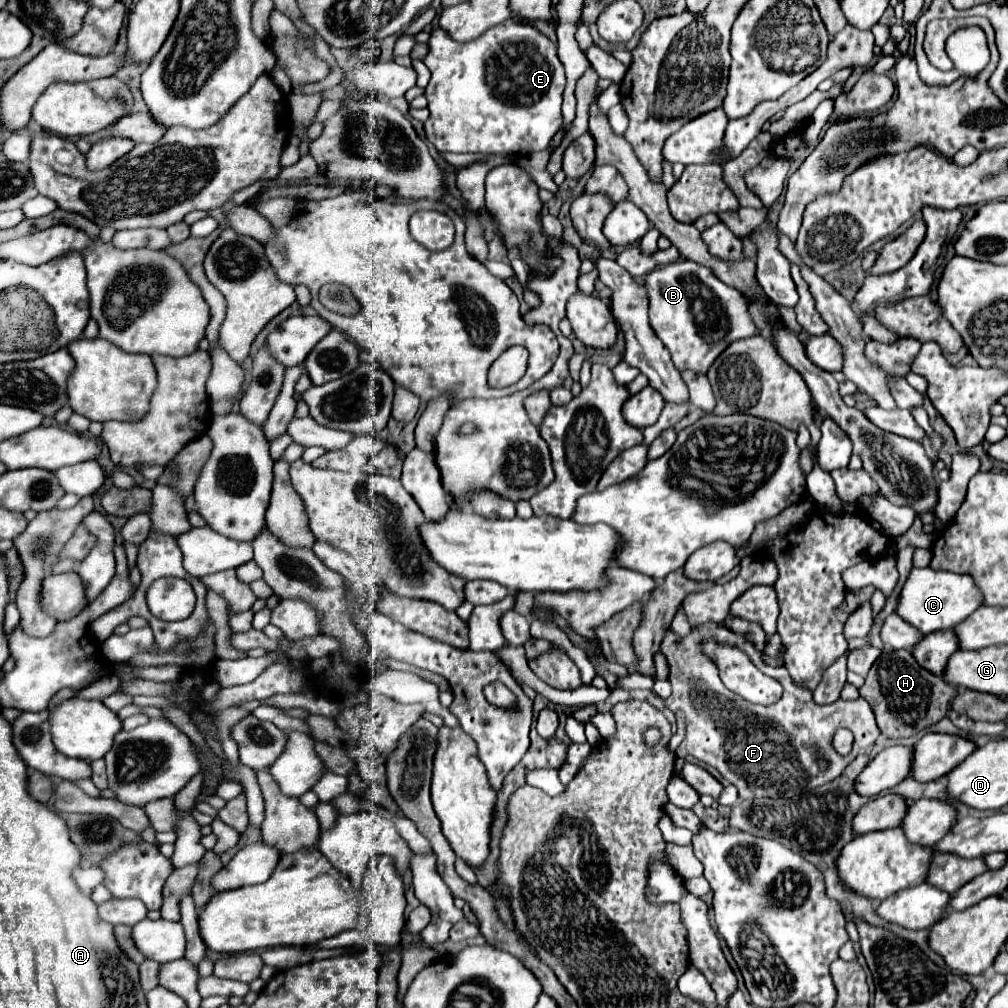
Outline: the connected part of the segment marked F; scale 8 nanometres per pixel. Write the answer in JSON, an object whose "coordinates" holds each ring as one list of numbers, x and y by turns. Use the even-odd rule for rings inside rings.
{"coordinates":[[706,622,706,624,700,624,696,628,690,630,688,636,684,638,678,638,676,632,672,628,666,628,666,634,664,634,664,640,660,644,660,652,666,656,666,662,668,662,668,682,672,684,672,694,670,698,664,700,664,706,670,710,670,712,682,712,684,714,684,720,686,720,686,738,684,742,678,746,676,754,678,756,694,756,696,760,700,762,706,762,710,766,714,766,728,782,732,782,736,788,738,788,738,794,740,798,748,800,752,796,756,798,762,798,762,796,768,796,768,798,792,798,800,792,806,792,806,790,812,790,816,786,822,786,834,778,838,778,842,774,842,770,862,752,862,750,868,750,878,738,880,738,880,728,876,728,876,720,874,720,874,712,870,708,870,704,862,698,856,698,856,700,836,700,834,704,828,704,828,706,816,706,814,700,812,700,812,694,800,686,796,686,788,674,786,668,772,668,768,664,764,664,762,660,762,652,756,650,750,634,740,634,740,632,734,632,730,628,726,628,722,622,716,624,716,622],[706,636,714,636,718,642,724,642,724,644,732,644,732,646,738,646,742,648,750,660,756,664,758,670,762,670,764,674,776,678,782,686,784,686,784,694,778,702,770,704,770,706,760,706,760,704,746,704,746,700,734,696,734,692,730,692,720,676,718,676,718,668,716,664,706,658,700,650,700,640,706,638],[716,700,734,700,734,704,716,704],[838,728,846,728,854,734,854,746,852,746,852,752,842,756,834,750,832,746,832,738,836,734],[816,748,830,760,830,766,826,770,820,770,816,766]]}

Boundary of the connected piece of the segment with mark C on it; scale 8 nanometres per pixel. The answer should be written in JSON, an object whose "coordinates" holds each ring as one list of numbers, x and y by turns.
{"coordinates":[[912,568,906,584,902,586,896,614,906,620,910,626,918,628,922,634,930,634,936,630,954,628,966,616,970,616,982,604,982,594,978,592,974,580,970,576,932,570,932,568]]}

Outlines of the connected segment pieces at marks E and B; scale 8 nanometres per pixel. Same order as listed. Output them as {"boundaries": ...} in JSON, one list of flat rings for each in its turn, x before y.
{"boundaries":[[[508,18,496,26,492,26,490,30,486,30,484,34,480,34,476,40,470,42,456,42,450,38,450,34,442,28,434,28,430,32,430,40,428,40,428,54,424,58,424,64,430,68,432,78,426,86,426,100,428,100,428,110,430,110,430,118,424,122,424,132,428,136,428,140,436,146,438,152,486,152,486,154,532,154,538,150,546,150,548,142,552,140,552,136,558,132,558,128,562,124,561,106,563,101,563,92,566,85,565,70,558,54,556,54,556,46,554,42,550,42,546,36,542,36,542,32,538,32,538,28,534,28,532,24,518,20,518,18]],[[692,260,652,270,646,276,646,288,650,300,650,326,670,350,678,370,706,372,730,342,758,334,746,312,748,300,744,294,718,280,710,268]]]}

